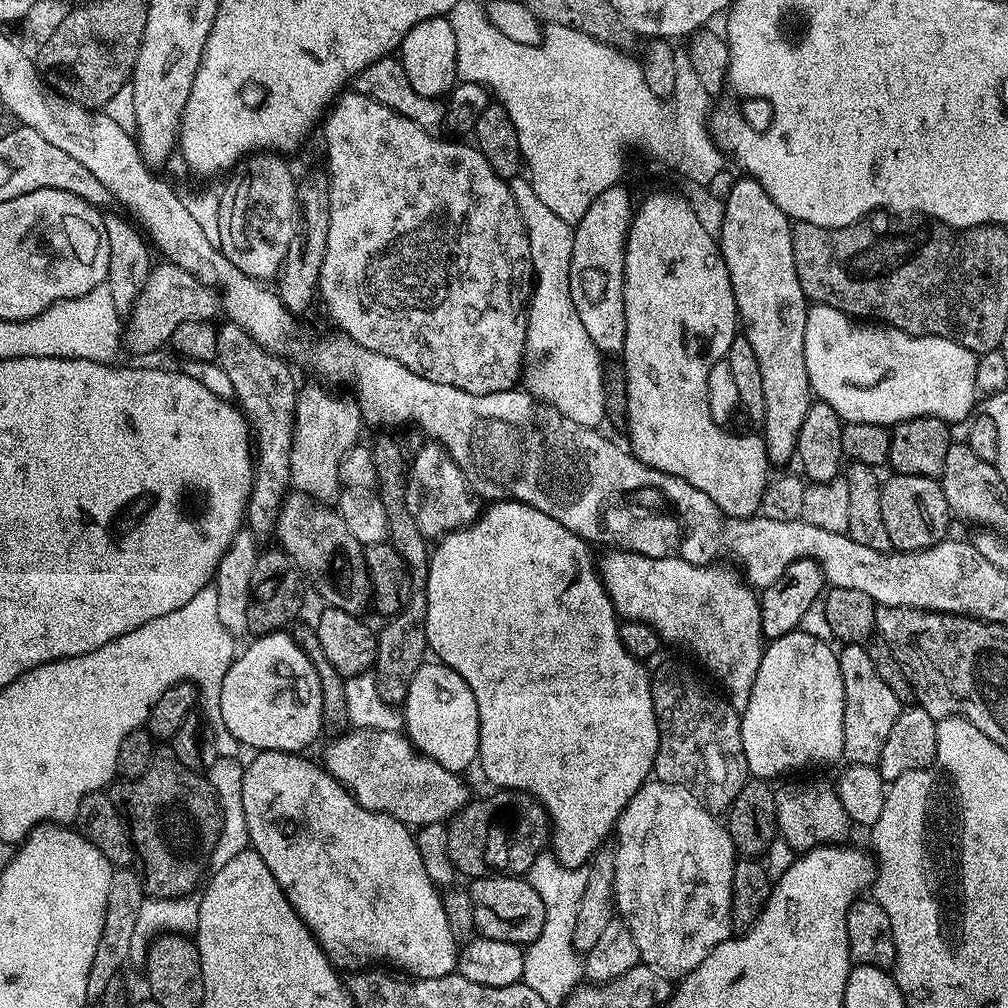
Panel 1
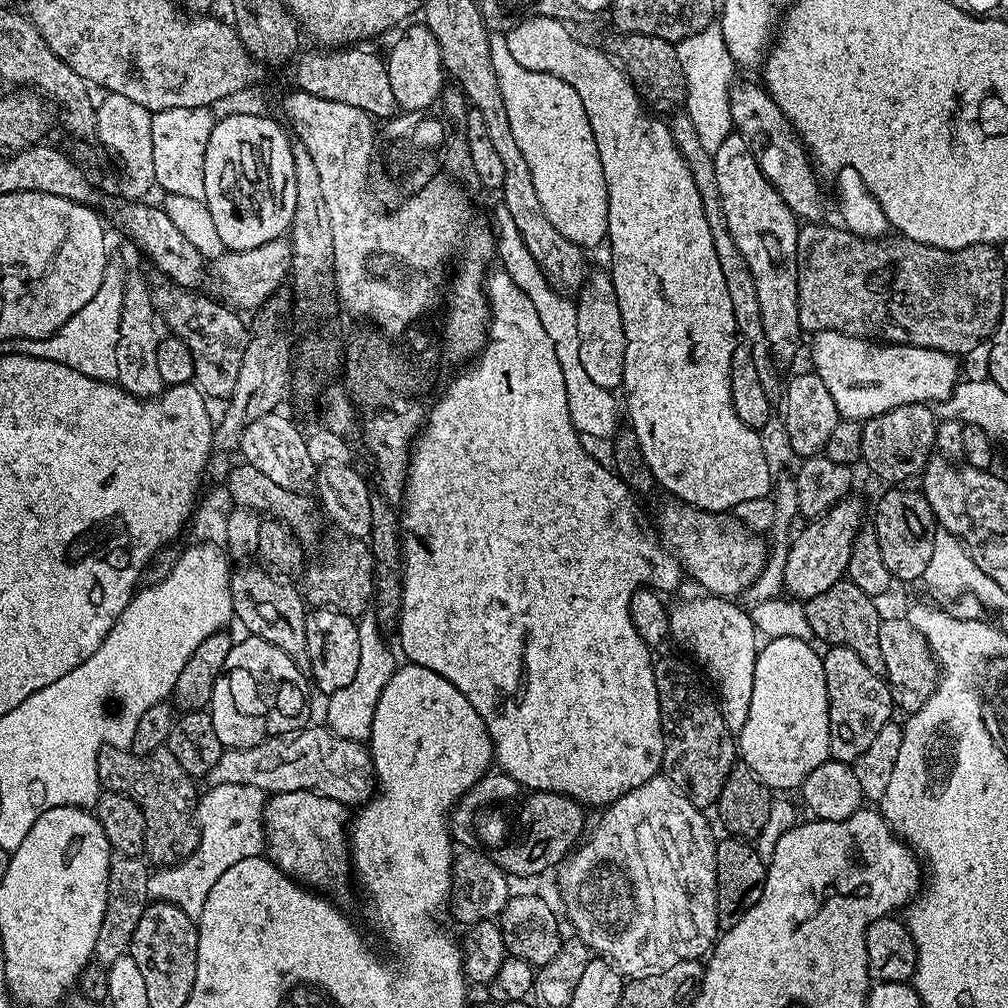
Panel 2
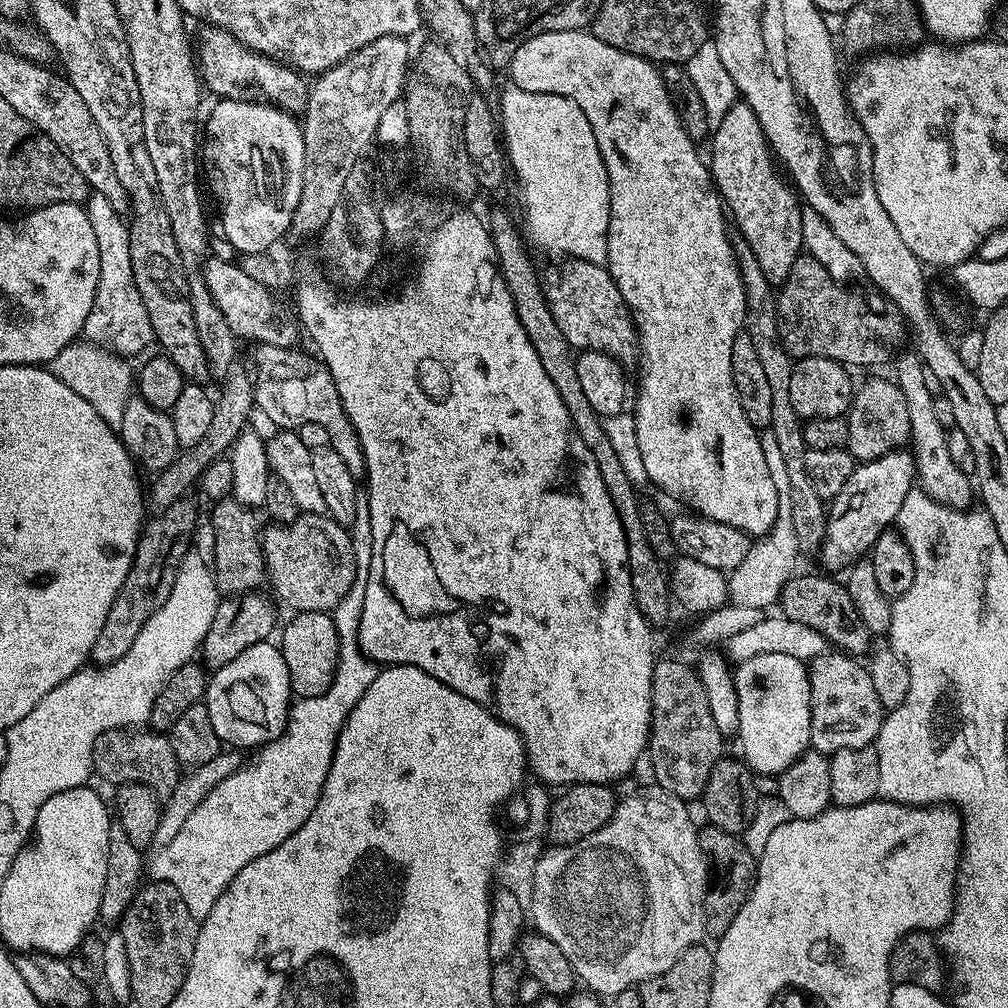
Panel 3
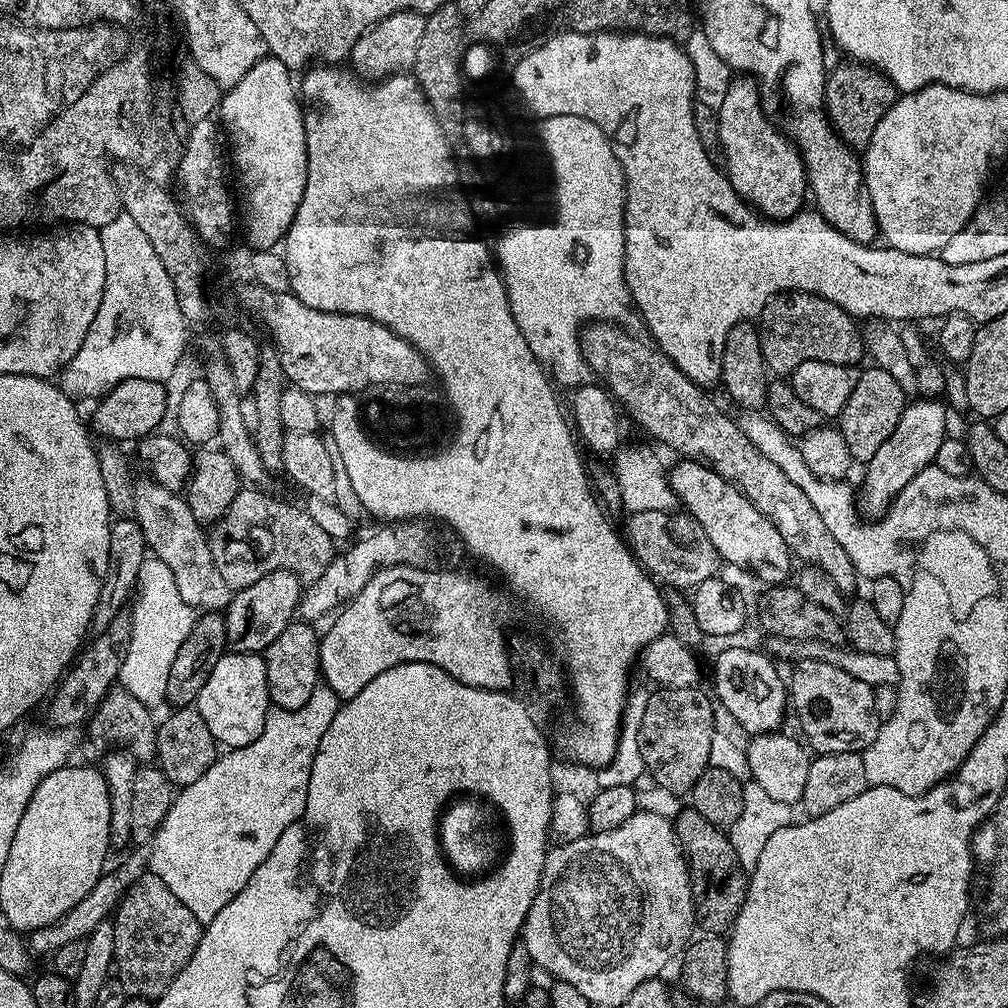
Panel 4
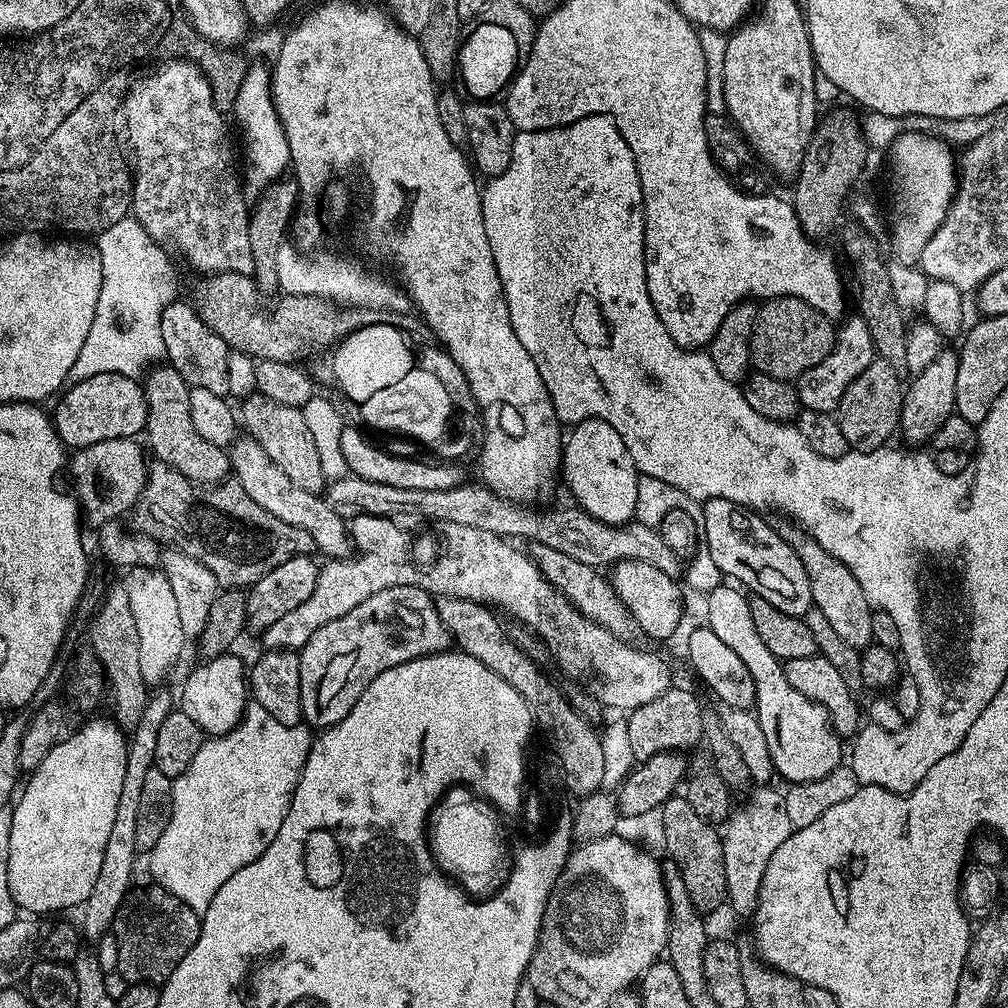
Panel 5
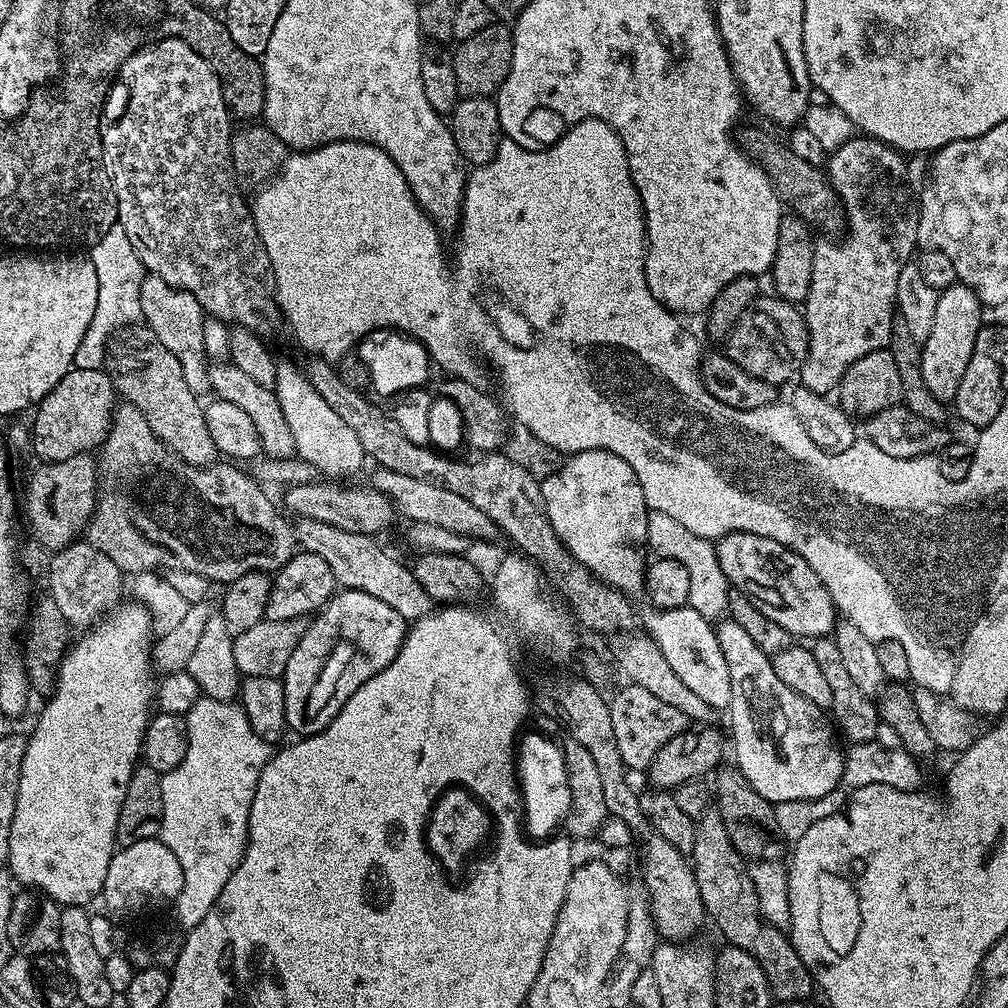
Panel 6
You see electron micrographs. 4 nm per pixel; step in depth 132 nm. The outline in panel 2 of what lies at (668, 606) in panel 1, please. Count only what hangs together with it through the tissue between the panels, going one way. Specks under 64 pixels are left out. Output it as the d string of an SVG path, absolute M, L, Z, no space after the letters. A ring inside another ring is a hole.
M711 594L703 597L705 600L688 600L685 604L673 607L668 613L670 626L668 627L671 639L677 640L697 665L704 667L703 675L716 683L715 695L718 697L722 722L726 722L726 730L738 734L742 726L746 726L746 718L750 714L750 697L754 694L754 662L758 651L758 633L752 624L747 611L744 612L731 599Z

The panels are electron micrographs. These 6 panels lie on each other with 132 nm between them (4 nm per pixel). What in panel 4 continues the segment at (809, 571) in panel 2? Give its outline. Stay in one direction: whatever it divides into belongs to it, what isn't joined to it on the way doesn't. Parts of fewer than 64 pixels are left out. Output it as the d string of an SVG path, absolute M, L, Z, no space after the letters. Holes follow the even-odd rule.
M916 398L904 409L894 434L882 442L878 454L867 461L864 472L864 485L858 488L858 508L865 517L879 518L888 511L896 495L907 486L922 470L933 467L938 454L938 446L949 435L948 412L943 399Z

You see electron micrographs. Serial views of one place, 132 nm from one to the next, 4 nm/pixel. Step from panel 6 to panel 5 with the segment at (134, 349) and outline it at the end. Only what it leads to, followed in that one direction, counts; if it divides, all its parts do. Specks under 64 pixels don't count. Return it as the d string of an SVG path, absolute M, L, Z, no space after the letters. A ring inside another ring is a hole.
M156 366L143 377L144 397L148 403L147 447L159 463L168 464L193 484L215 486L230 476L230 456L214 442L206 442L194 422L190 422L190 394L192 389L171 366Z

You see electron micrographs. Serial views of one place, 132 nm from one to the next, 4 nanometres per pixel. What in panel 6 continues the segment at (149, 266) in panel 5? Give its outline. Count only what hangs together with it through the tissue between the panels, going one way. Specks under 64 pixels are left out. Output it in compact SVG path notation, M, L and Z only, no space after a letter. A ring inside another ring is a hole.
M117 222L103 235L100 240L91 245L89 260L98 274L98 304L95 306L94 318L91 319L90 326L87 327L86 334L83 336L82 344L75 355L74 366L80 369L98 369L103 367L104 356L107 352L108 342L119 329L131 327L141 318L141 283L144 281L146 269L144 264L137 256L137 252L130 245L130 238L126 235L126 230Z

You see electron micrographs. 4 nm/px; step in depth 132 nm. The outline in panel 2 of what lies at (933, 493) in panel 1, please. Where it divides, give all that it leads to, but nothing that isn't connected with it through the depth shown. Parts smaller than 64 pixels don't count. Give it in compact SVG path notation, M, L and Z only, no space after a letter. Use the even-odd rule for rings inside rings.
M892 486L876 504L874 527L878 534L878 546L882 550L882 562L890 570L893 581L917 580L930 566L930 554L934 554L934 538L938 525L930 510L930 502L919 491L907 492L907 487Z

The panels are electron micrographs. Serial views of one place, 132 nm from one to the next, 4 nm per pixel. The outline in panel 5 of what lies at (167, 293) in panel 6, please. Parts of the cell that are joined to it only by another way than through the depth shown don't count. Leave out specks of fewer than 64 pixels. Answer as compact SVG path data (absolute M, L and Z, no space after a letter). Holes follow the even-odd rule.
M176 298L168 304L162 310L161 332L167 363L174 370L178 370L178 374L182 374L189 388L201 388L210 390L210 394L228 396L226 362L230 349L218 334L212 332L210 326L202 320L191 303L183 304L180 298Z

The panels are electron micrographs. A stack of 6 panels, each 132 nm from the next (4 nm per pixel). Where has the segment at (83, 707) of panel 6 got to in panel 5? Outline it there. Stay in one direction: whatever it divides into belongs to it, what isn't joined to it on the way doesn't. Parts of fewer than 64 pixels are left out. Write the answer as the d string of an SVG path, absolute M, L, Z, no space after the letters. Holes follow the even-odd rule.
M84 724L76 733L65 735L61 739L60 743L54 745L50 750L50 754L46 754L46 758L42 758L42 762L34 769L34 771L27 777L28 785L24 788L24 793L19 793L18 799L15 801L12 808L12 825L10 826L10 854L8 855L8 885L10 886L10 894L12 895L12 901L16 904L17 909L26 911L28 914L40 914L36 912L60 912L63 908L72 908L75 906L83 905L84 901L88 899L90 890L94 890L94 882L98 879L98 870L102 870L102 854L106 854L106 838L110 838L110 826L114 826L114 814L118 814L118 798L122 795L122 782L126 778L126 758L128 757L128 740L122 738L116 744L116 768L100 768L104 764L104 760L100 757L100 740L96 737L96 728L92 724Z

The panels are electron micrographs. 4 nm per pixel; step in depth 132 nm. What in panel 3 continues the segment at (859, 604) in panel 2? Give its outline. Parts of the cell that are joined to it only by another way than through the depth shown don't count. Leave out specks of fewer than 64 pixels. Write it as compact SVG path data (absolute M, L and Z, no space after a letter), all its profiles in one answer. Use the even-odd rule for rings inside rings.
M796 574L785 582L778 601L778 608L781 608L779 611L784 618L802 622L803 625L818 631L833 649L853 658L864 658L864 655L867 657L868 647L874 643L872 631L862 622L862 618L858 618L858 606L850 602L847 587L841 581L840 584L836 581L839 579L828 574L823 575L801 576L801 574Z

